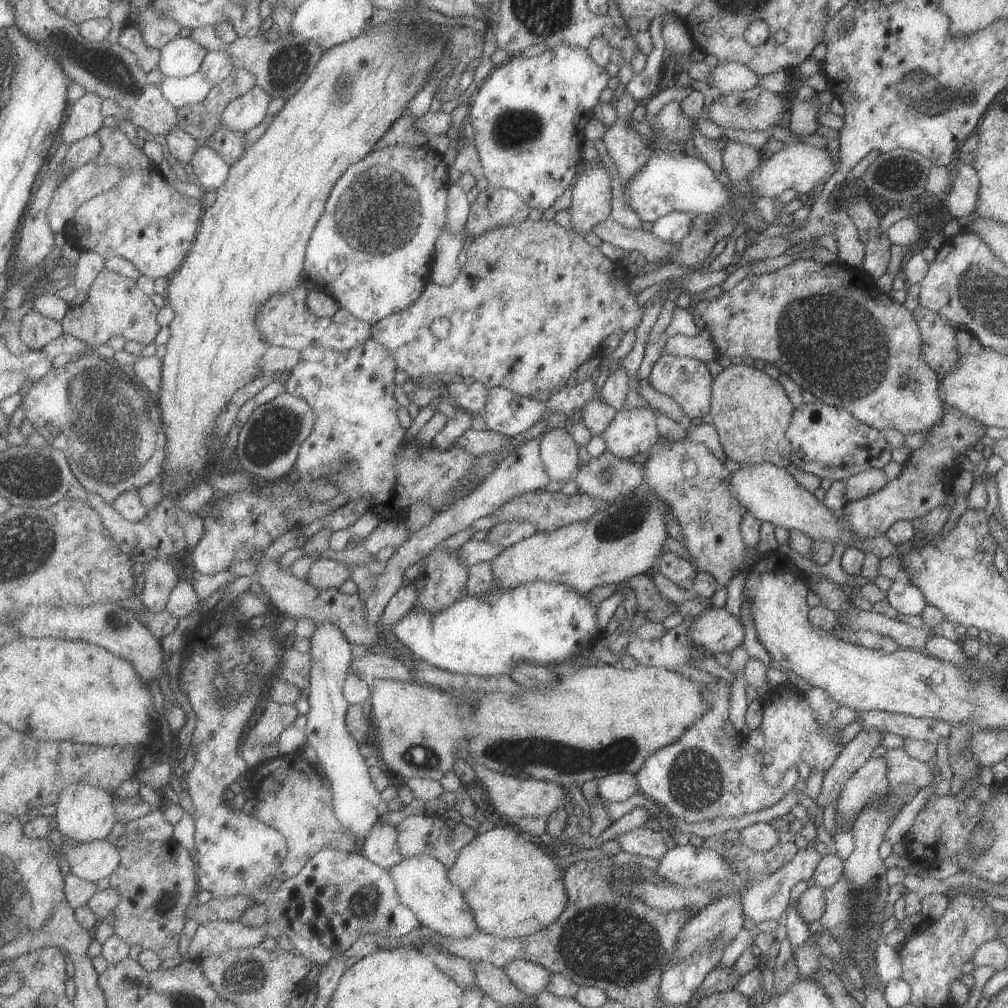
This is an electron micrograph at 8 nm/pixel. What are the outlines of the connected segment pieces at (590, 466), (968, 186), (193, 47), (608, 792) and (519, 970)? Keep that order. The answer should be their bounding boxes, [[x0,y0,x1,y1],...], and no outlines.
[[576,451,644,504],[943,159,980,218],[159,37,209,78],[597,772,639,802],[506,960,552,994]]

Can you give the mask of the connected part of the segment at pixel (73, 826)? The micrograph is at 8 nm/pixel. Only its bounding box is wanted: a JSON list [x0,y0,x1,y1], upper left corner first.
[58,782,118,843]

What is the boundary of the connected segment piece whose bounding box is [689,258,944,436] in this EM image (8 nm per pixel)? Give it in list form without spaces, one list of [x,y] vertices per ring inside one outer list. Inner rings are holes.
[[[796,259],[790,264],[769,274],[764,273],[756,275],[748,273],[747,276],[734,286],[728,292],[722,291],[722,294],[712,300],[704,300],[693,306],[689,311],[695,320],[704,324],[704,328],[710,332],[710,338],[716,344],[719,354],[728,361],[739,361],[742,358],[750,358],[771,362],[777,366],[782,373],[790,376],[792,380],[803,390],[809,390],[816,396],[817,400],[826,404],[840,407],[848,410],[860,422],[871,426],[874,429],[883,431],[885,428],[895,428],[905,436],[914,434],[914,432],[926,433],[932,426],[938,426],[944,418],[944,405],[940,395],[939,378],[935,370],[925,361],[922,354],[922,335],[920,328],[914,320],[914,314],[911,310],[904,307],[903,304],[894,302],[887,293],[882,293],[877,285],[866,271],[862,268],[854,269],[841,262],[834,264],[818,264],[816,260]]]

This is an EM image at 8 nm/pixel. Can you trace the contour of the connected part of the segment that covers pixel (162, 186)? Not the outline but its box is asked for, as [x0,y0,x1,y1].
[60,92,205,279]

